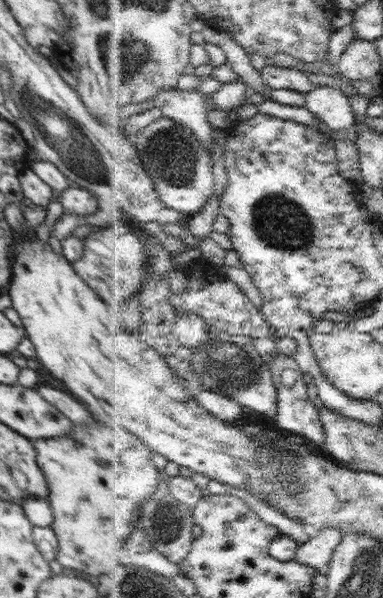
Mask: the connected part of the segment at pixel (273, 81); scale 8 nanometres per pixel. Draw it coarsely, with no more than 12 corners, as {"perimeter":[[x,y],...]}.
{"perimeter":[[268,62],[262,75],[273,90],[308,94],[317,89],[297,68]]}

